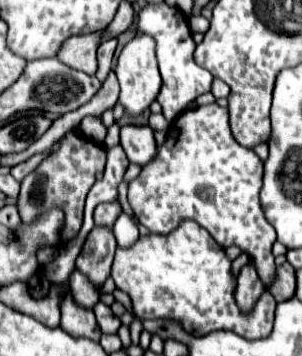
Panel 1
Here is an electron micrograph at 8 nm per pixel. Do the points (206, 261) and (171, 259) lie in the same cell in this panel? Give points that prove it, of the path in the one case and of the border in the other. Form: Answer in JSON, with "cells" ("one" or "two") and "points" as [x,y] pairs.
{"cells":"one","points":[[190,258]]}

